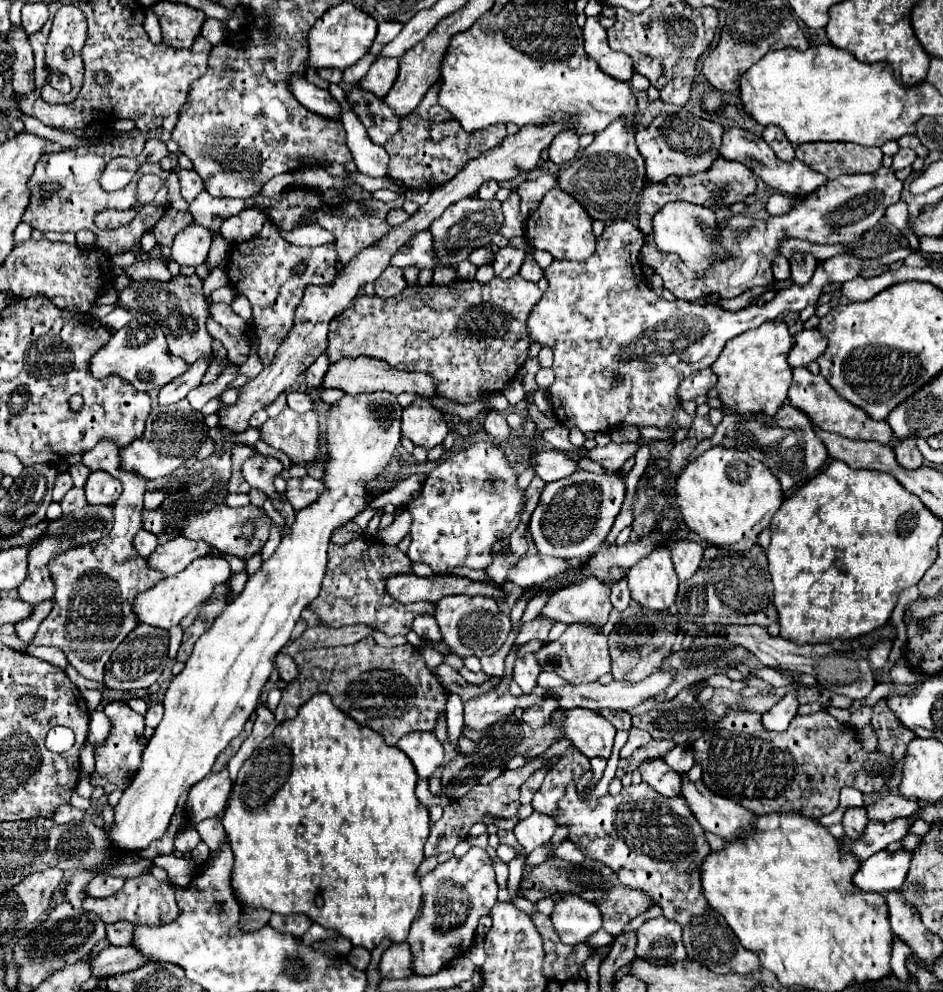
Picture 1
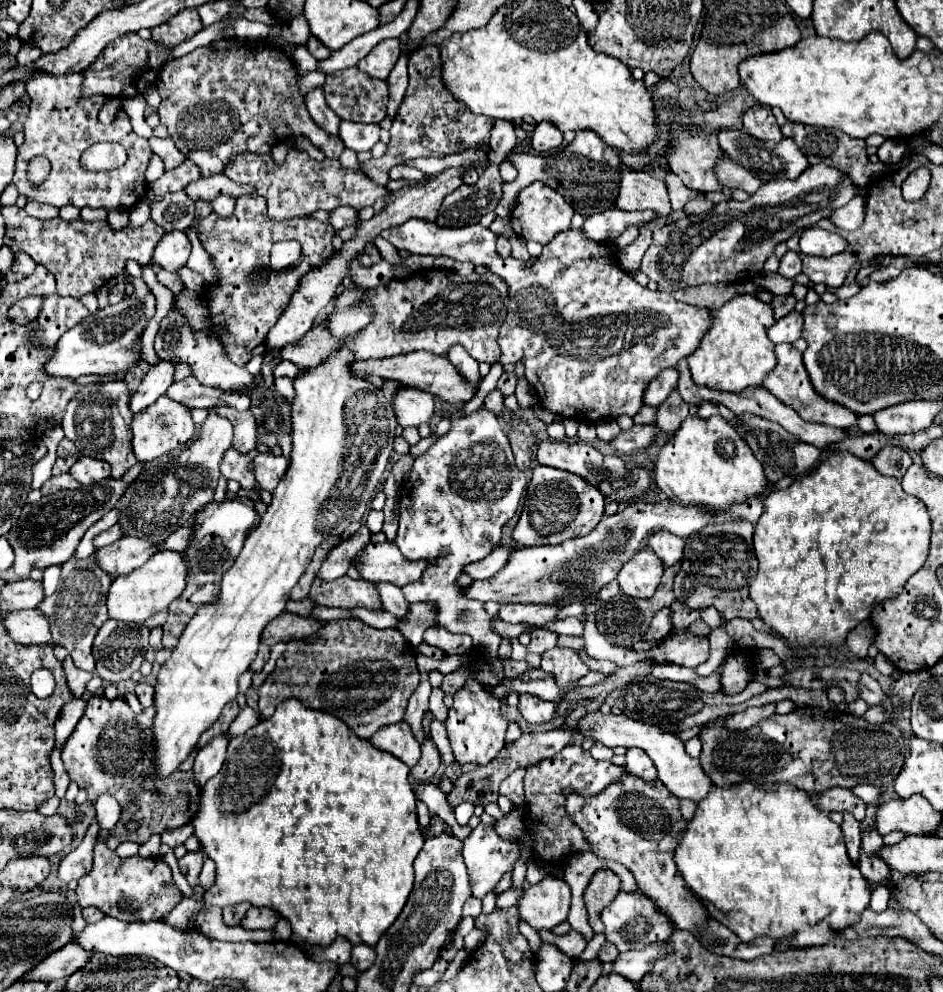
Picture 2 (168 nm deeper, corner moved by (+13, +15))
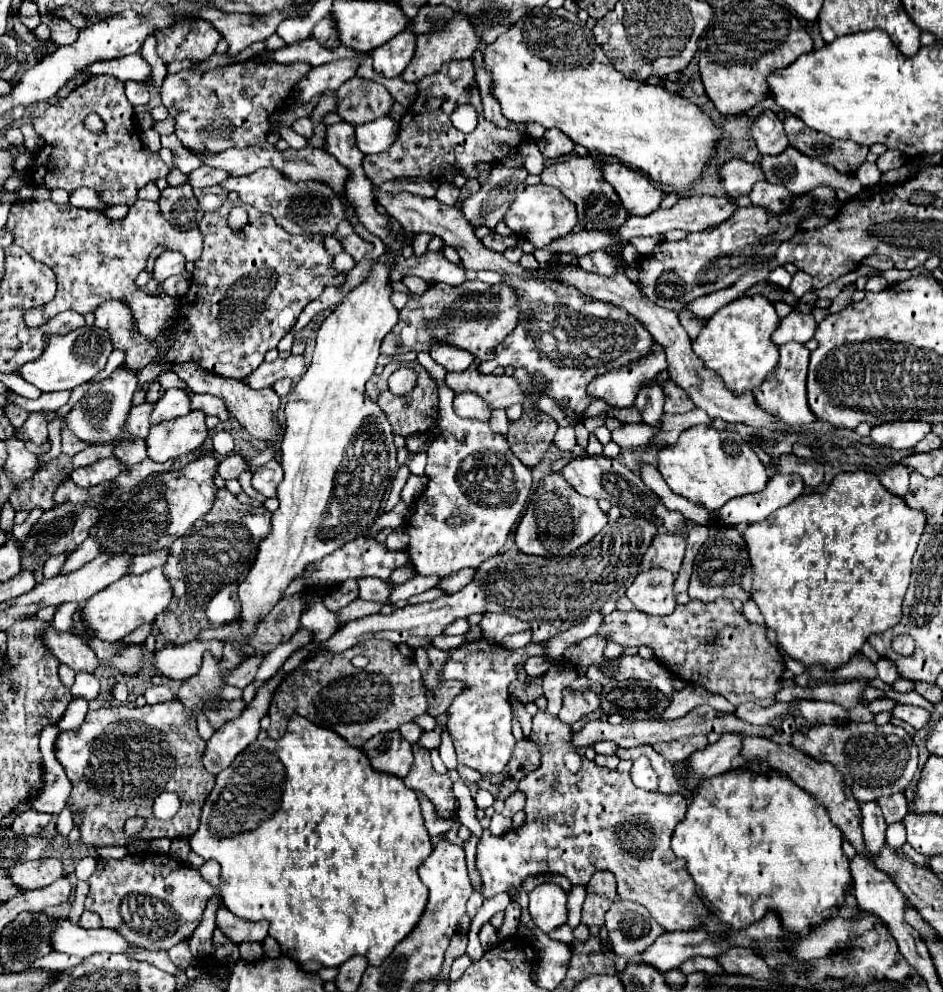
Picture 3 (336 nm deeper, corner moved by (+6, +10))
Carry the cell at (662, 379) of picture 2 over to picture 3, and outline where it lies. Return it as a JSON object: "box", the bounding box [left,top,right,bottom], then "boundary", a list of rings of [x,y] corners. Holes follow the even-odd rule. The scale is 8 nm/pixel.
{"box":[636,383,666,425],"boundary":[[[654,383],[650,387],[644,387],[638,397],[636,397],[636,407],[640,409],[640,415],[642,415],[642,421],[646,425],[658,425],[658,421],[662,419],[662,405],[666,401],[666,395],[664,395],[664,389],[662,389],[662,383]]]}

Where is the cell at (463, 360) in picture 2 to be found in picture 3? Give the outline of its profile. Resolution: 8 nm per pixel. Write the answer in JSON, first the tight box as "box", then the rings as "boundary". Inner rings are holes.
{"box":[430,345,474,371],"boundary":[[[434,345],[434,349],[430,349],[430,355],[434,361],[438,361],[438,365],[446,367],[448,371],[464,371],[474,361],[472,353],[466,353],[464,349],[454,349],[452,345]]]}

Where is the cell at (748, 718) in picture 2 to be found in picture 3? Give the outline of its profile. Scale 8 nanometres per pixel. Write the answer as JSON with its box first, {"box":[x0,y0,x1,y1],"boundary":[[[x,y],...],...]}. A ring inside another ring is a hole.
{"box":[686,733,744,787],"boundary":[[[726,733],[718,739],[718,743],[708,745],[702,751],[694,751],[690,761],[690,779],[686,787],[694,787],[698,783],[698,779],[702,777],[714,777],[714,775],[722,775],[728,773],[730,769],[734,769],[740,751],[742,751],[742,741],[744,741],[744,733]]]}

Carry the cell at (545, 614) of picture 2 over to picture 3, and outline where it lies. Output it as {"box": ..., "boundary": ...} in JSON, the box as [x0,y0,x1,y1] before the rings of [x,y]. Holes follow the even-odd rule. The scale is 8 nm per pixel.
{"box":[480,613,530,643],"boundary":[[[484,613],[484,619],[480,621],[480,627],[486,633],[486,639],[492,643],[500,643],[502,637],[512,635],[512,633],[520,633],[530,629],[528,621],[520,621],[518,617],[510,617],[506,613]]]}

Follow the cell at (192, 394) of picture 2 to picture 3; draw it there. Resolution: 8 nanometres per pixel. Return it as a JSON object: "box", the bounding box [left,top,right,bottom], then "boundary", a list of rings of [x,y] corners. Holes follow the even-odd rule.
{"box":[152,389,190,423],"boundary":[[[168,389],[164,397],[156,403],[152,413],[152,423],[160,423],[164,419],[176,419],[190,413],[190,393],[184,389]]]}

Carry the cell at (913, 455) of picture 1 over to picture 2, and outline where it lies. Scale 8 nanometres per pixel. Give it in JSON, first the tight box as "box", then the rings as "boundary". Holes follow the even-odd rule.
{"box":[873,446,911,480],"boundary":[[[889,446],[883,448],[875,458],[873,458],[873,466],[879,474],[883,476],[891,476],[901,480],[903,474],[907,472],[907,468],[911,466],[911,456],[897,446]]]}

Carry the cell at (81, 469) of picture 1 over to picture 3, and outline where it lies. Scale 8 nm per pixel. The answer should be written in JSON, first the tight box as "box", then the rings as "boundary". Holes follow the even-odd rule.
{"box":[62,429,86,455],"boundary":[[[62,429],[62,453],[66,455],[76,455],[78,451],[82,451],[86,447],[84,441],[78,441],[78,437],[74,437],[74,433],[70,433],[70,429]]]}

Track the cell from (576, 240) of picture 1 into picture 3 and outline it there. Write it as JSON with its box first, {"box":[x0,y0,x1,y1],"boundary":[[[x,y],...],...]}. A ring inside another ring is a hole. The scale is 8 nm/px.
{"box":[506,183,578,247],"boundary":[[[538,183],[538,185],[530,185],[526,187],[518,197],[516,201],[512,203],[510,211],[506,213],[506,225],[522,239],[530,241],[534,247],[546,247],[550,245],[554,239],[558,237],[564,237],[572,231],[572,227],[578,223],[578,217],[576,217],[576,209],[574,209],[574,203],[568,201],[566,197],[562,197],[560,189],[554,189],[550,185],[544,185],[544,183]]]}

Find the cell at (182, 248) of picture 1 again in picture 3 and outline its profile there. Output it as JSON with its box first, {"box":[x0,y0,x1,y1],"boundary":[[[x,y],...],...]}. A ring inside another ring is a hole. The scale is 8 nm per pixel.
{"box":[154,249,186,281],"boundary":[[[166,249],[166,251],[156,259],[154,279],[156,279],[156,281],[164,281],[166,277],[180,275],[184,269],[186,269],[186,257],[184,257],[182,253],[178,253],[178,251]]]}

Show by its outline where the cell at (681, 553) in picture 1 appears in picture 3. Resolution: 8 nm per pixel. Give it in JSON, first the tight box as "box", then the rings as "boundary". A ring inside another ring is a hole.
{"box":[640,533,686,575],"boundary":[[[660,533],[654,537],[650,549],[644,553],[640,569],[648,571],[654,567],[660,567],[676,575],[682,565],[684,549],[686,549],[686,541],[682,535],[670,535],[670,533],[662,535]]]}

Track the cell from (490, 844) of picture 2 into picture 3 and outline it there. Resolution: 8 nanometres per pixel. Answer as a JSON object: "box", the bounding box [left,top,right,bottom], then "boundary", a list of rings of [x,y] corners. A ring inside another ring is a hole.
{"box":[476,711,708,931],"boundary":[[[538,711],[534,715],[530,739],[538,739],[540,743],[542,765],[538,771],[528,773],[518,785],[518,789],[526,793],[526,823],[522,829],[500,837],[494,837],[488,829],[484,829],[476,853],[476,869],[482,879],[482,897],[490,899],[498,893],[510,893],[512,889],[518,889],[526,877],[542,873],[558,873],[568,877],[574,885],[586,885],[596,871],[606,869],[616,875],[618,895],[644,905],[666,931],[696,929],[698,921],[702,921],[708,911],[696,895],[694,879],[688,875],[684,861],[678,859],[670,847],[674,827],[686,815],[688,801],[684,803],[684,797],[680,795],[664,795],[658,791],[652,793],[634,787],[630,773],[600,767],[580,755],[570,745],[570,735],[570,725],[560,721],[550,711]]]}

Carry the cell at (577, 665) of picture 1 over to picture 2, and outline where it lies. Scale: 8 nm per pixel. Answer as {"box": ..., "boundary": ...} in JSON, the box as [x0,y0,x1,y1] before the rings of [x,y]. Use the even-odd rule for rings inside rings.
{"box":[541,648,589,700],"boundary":[[[553,648],[541,656],[541,670],[555,676],[555,684],[559,684],[561,700],[567,698],[569,692],[577,688],[579,678],[583,678],[589,668],[579,660],[579,654],[569,648]]]}

